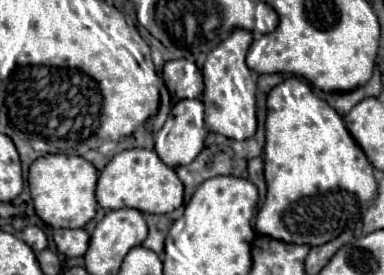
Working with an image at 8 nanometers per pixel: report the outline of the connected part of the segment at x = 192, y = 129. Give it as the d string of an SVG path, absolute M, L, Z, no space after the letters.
M198 99L179 100L171 108L171 118L155 134L155 152L171 168L193 162L203 150L207 136L204 110Z

